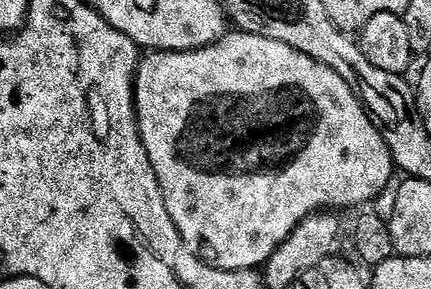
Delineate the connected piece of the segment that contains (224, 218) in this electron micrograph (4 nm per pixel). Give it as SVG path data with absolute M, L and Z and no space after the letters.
M236 29L225 33L217 43L199 47L196 51L154 51L145 54L134 76L134 94L136 124L142 145L150 157L150 165L154 165L166 209L170 209L170 217L184 244L195 251L209 267L217 267L218 270L251 271L263 268L278 245L290 237L290 233L302 220L329 209L340 209L336 207L360 207L378 198L392 179L394 164L390 149L350 85L346 85L346 81L342 81L334 69L314 61L314 57L306 57L306 53L298 53L298 49L290 49L290 45L282 45L282 41L270 41L266 37Z

